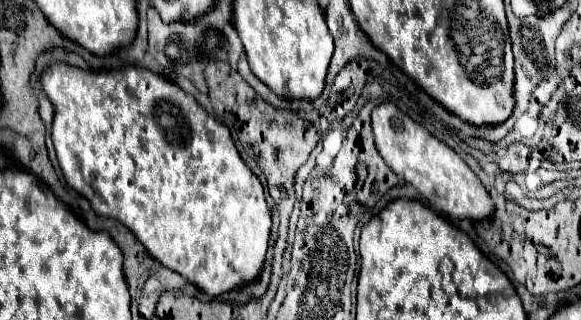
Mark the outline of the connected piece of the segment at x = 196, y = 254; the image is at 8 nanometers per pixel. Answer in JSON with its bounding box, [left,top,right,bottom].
[40,63,272,295]

